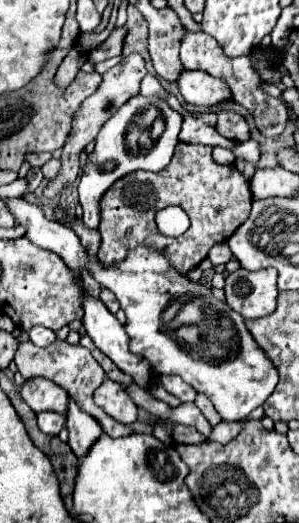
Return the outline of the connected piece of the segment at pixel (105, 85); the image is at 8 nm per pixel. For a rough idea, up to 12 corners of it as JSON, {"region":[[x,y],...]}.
{"region":[[140,54],[102,76],[64,144],[62,168],[44,190],[54,198],[78,176],[78,156],[104,120],[138,94]]}

